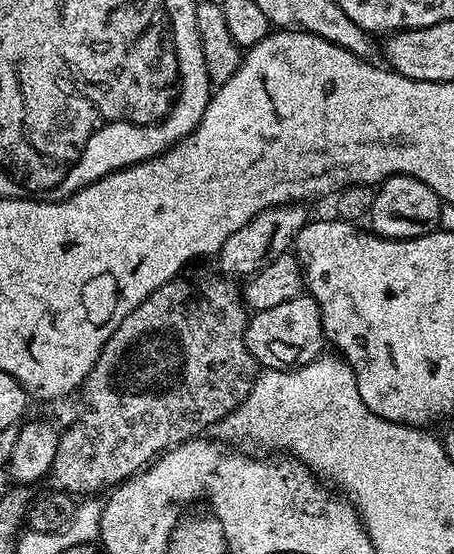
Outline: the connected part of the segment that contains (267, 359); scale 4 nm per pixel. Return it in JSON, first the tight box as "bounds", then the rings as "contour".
{"bounds":[244,293,326,371],"contour":[[[302,293],[274,309],[257,311],[249,318],[244,334],[246,349],[256,358],[261,368],[269,371],[295,371],[310,361],[319,359],[326,351],[324,326],[316,300],[307,293]]]}

